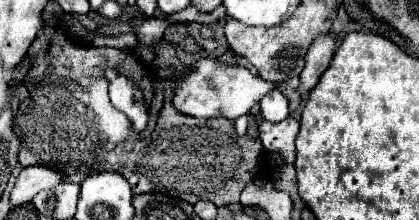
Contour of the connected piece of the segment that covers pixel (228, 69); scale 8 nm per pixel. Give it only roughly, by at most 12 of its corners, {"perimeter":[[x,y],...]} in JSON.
{"perimeter":[[199,60],[175,108],[237,120],[273,90],[243,66]]}

